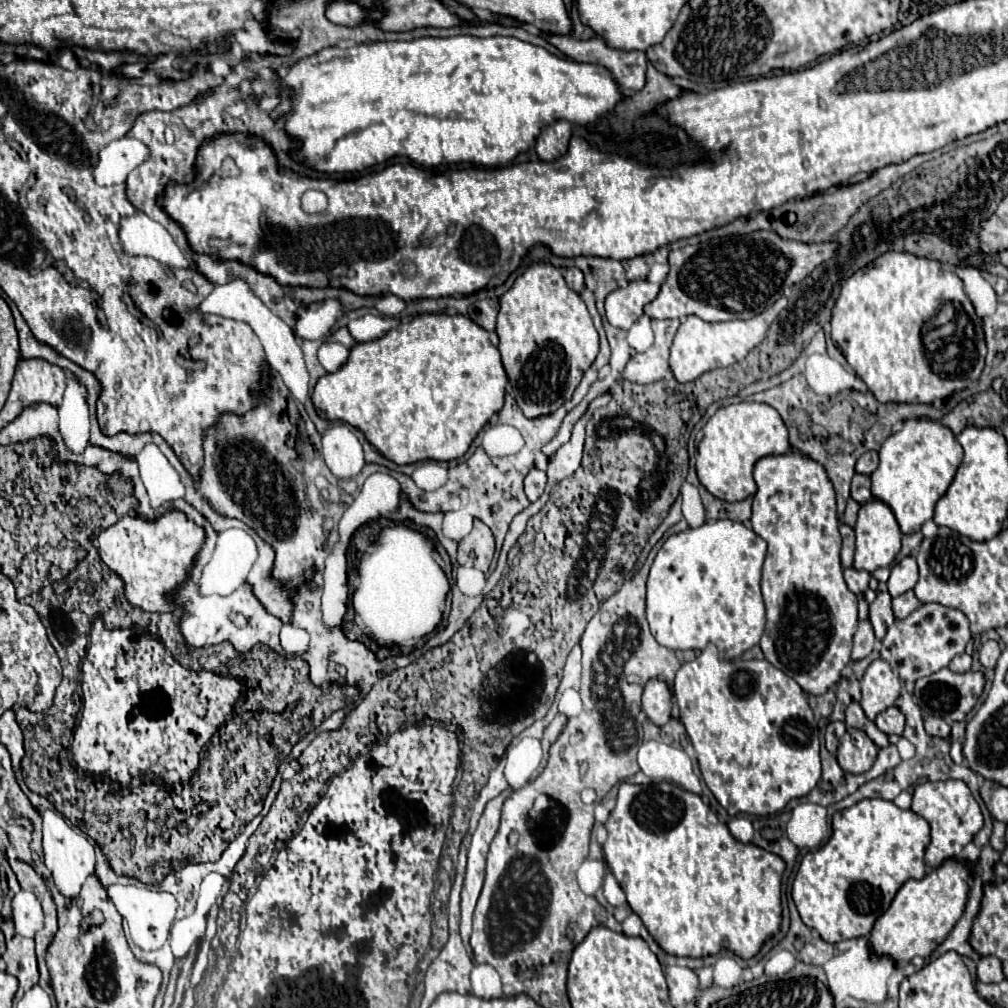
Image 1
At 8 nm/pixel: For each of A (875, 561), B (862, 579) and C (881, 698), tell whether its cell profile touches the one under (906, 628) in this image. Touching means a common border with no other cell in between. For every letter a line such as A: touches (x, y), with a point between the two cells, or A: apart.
A: apart
B: apart
C: touches (892, 670)

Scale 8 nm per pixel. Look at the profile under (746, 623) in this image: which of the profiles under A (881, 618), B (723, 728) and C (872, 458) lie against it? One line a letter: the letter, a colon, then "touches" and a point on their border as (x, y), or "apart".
A: apart
B: touches (718, 652)
C: apart

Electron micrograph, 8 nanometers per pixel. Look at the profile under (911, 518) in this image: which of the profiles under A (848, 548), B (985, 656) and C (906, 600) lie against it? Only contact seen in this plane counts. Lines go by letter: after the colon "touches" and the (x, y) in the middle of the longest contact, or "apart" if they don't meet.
A: apart
B: apart
C: apart

